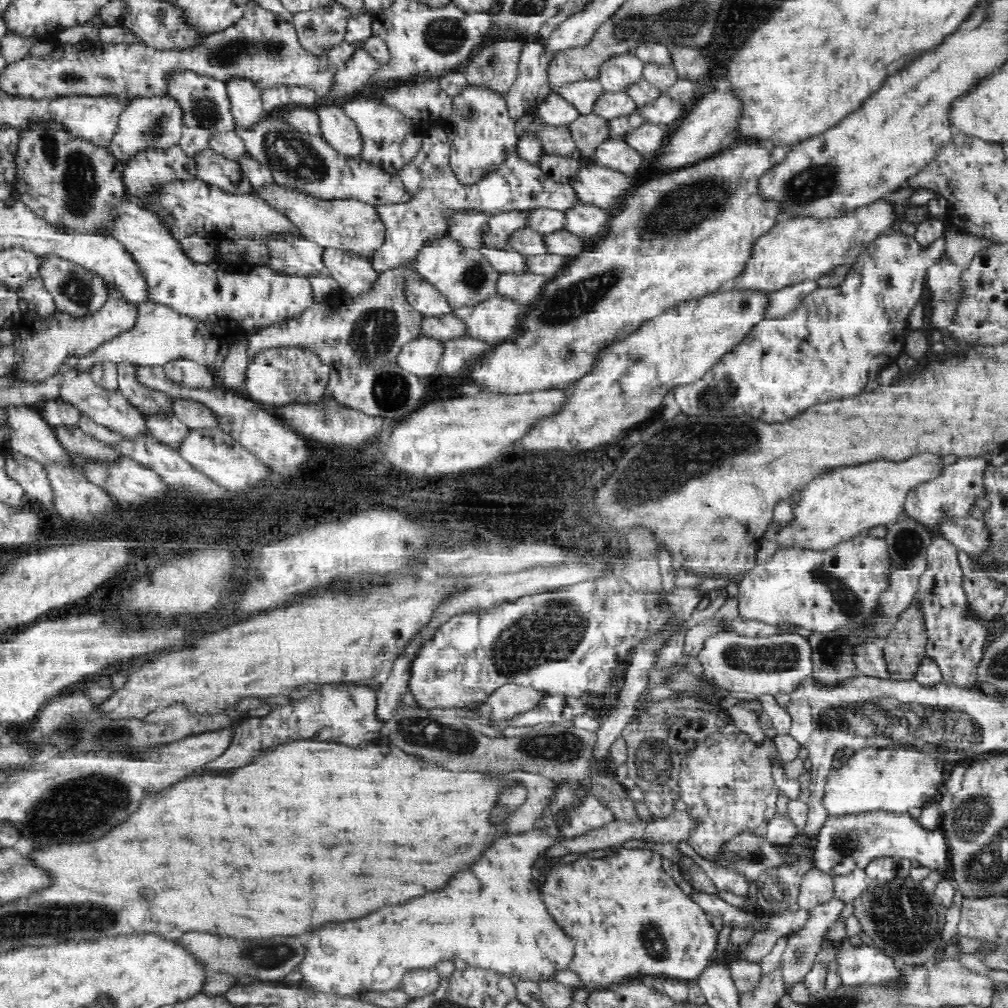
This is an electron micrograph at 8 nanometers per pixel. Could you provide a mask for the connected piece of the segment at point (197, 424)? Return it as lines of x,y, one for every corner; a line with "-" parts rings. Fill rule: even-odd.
175,399
174,414
193,430
200,428
220,429
220,419
210,407
194,399

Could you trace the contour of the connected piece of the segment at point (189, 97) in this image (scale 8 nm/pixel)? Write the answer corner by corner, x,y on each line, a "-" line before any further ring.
189,70
174,72
168,82
168,94
182,109
182,136
178,146
186,156
195,159
202,150
208,150
211,147
211,141
215,135
235,131
231,114
231,98
226,83

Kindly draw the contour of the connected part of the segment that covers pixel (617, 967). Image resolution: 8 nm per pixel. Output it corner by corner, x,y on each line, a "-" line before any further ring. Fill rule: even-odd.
618,847
618,852
614,852
612,856
603,858
584,858
583,855
566,858
565,860
554,862
550,865
546,874
541,877
539,887
541,891
541,899
547,908
548,914
552,916
553,922
561,928
561,931
568,936
569,942
572,943
573,951
571,959
567,964
567,968
576,972
582,985
590,989
599,989
604,987
612,987
616,984
623,984
633,979
640,980
644,976
653,976
655,974
663,974
664,978
676,979
686,983
695,982
701,972
713,961
712,954
716,950
718,944
718,930
715,930
712,923
708,921
706,912
692,900
690,895
686,895
682,888
670,877
662,868
662,856
646,848
624,848

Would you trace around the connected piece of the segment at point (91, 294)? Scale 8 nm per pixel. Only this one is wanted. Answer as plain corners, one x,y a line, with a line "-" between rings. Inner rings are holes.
42,256
42,280
48,292
54,297
57,310
67,314
72,320
84,320
86,316
92,316
98,312
105,302
110,299
107,284
93,272
88,272
79,264
69,260
62,260
57,256

